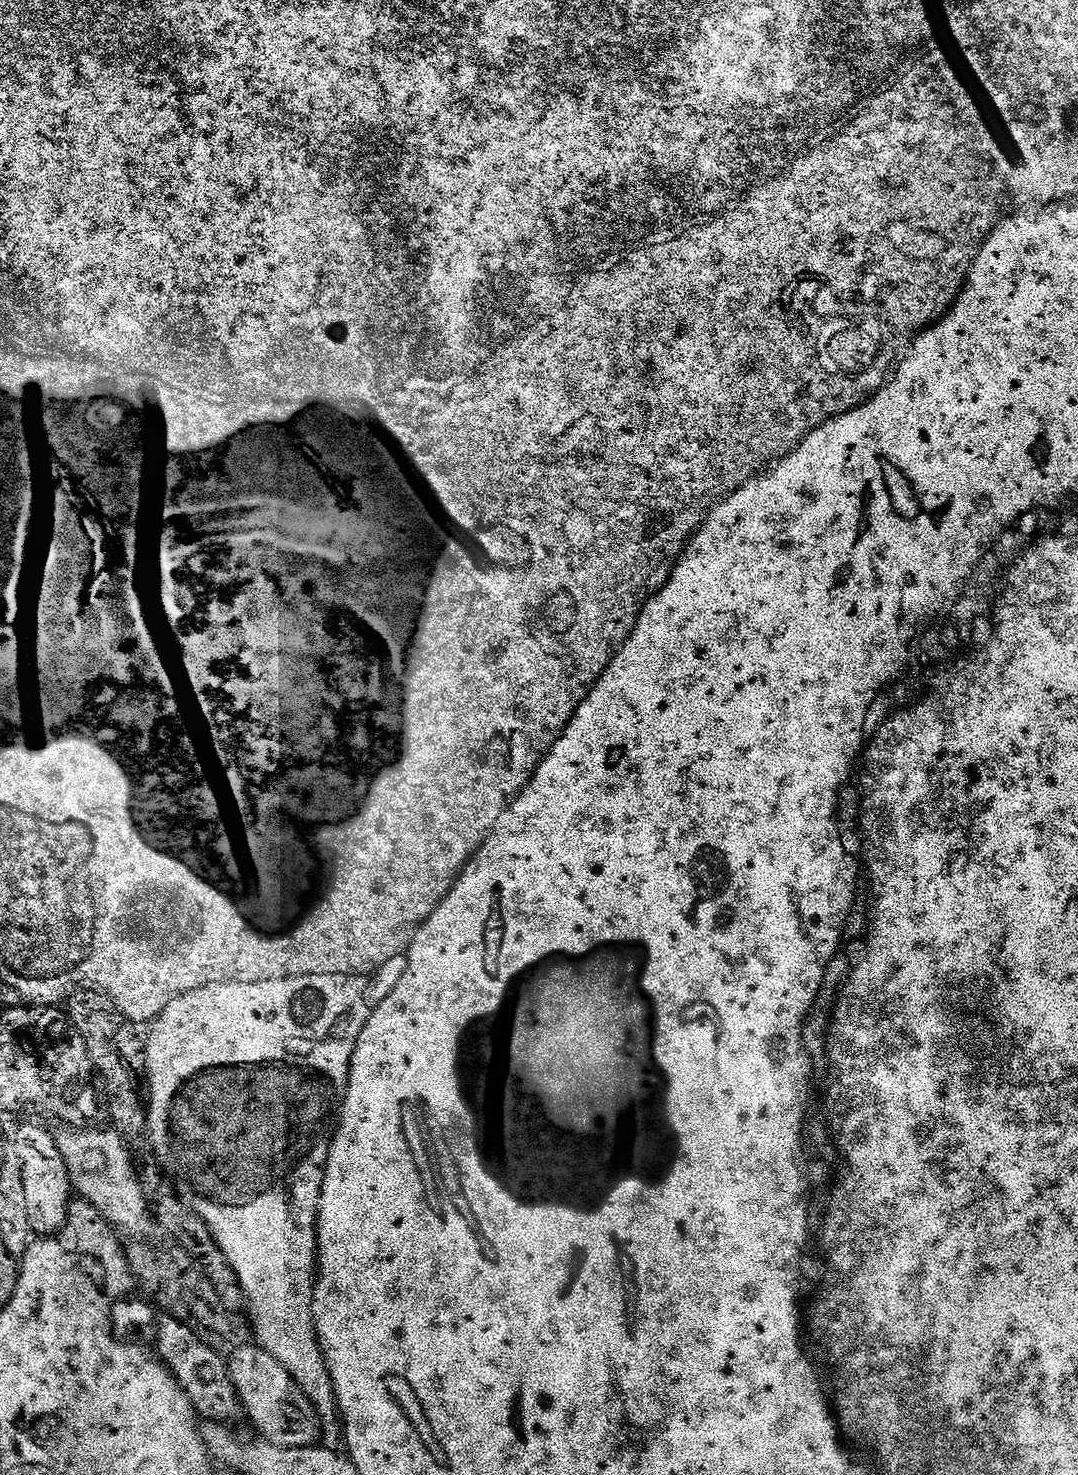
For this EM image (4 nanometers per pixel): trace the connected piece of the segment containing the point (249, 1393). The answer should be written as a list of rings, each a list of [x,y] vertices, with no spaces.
[[[249,1342],[245,1348],[238,1349],[232,1357],[229,1355],[226,1363],[230,1378],[234,1382],[234,1390],[240,1399],[243,1415],[248,1415],[249,1422],[256,1427],[255,1435],[259,1439],[283,1448],[311,1448],[319,1441],[320,1415],[314,1410],[310,1398],[306,1398],[306,1394],[302,1394],[302,1390],[292,1382],[290,1374],[284,1369],[282,1362],[278,1362],[278,1358],[274,1358],[255,1343]]]

